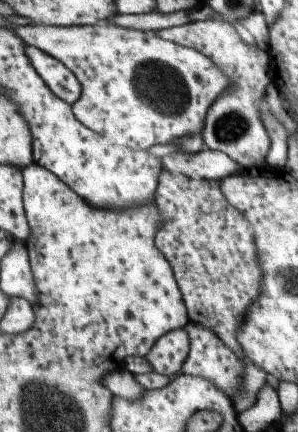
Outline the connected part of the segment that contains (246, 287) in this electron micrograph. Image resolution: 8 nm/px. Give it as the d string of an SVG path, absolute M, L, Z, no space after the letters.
M162 171L156 201L165 216L165 226L157 232L155 243L173 266L190 320L211 328L245 360L245 390L233 402L236 412L248 410L256 404L256 396L266 384L267 373L245 356L237 339L245 314L261 295L263 287L253 226L230 204L220 181L183 179Z

